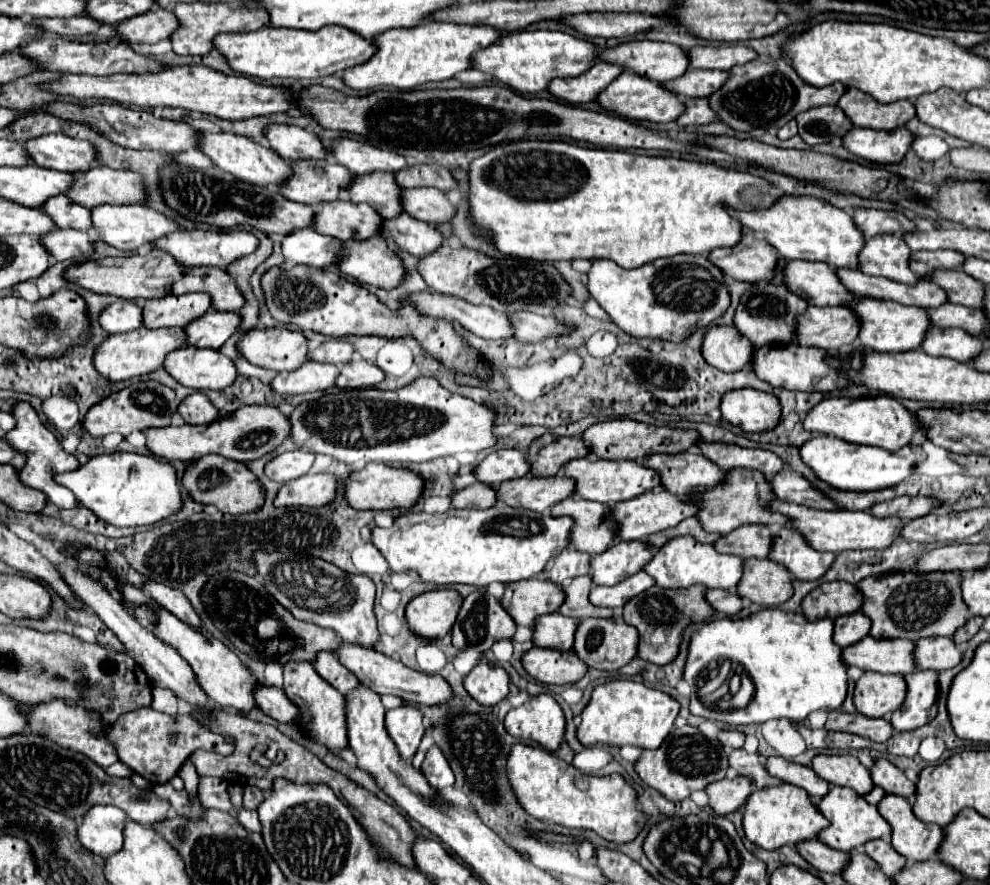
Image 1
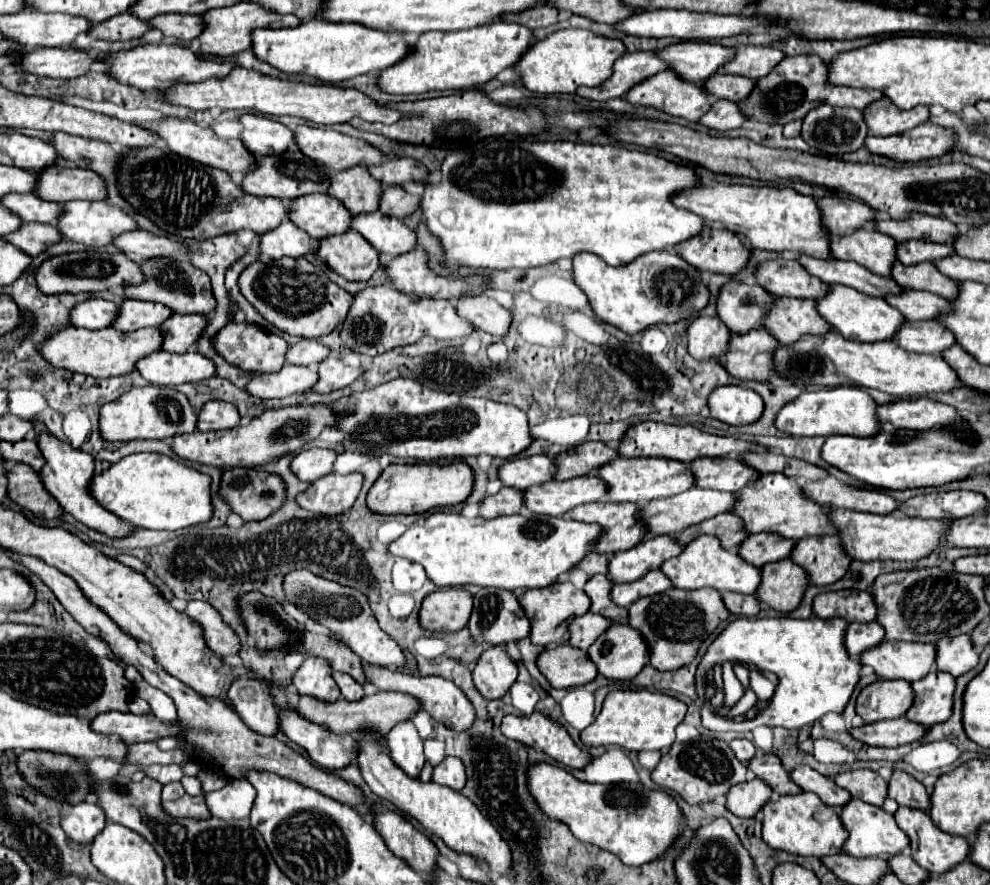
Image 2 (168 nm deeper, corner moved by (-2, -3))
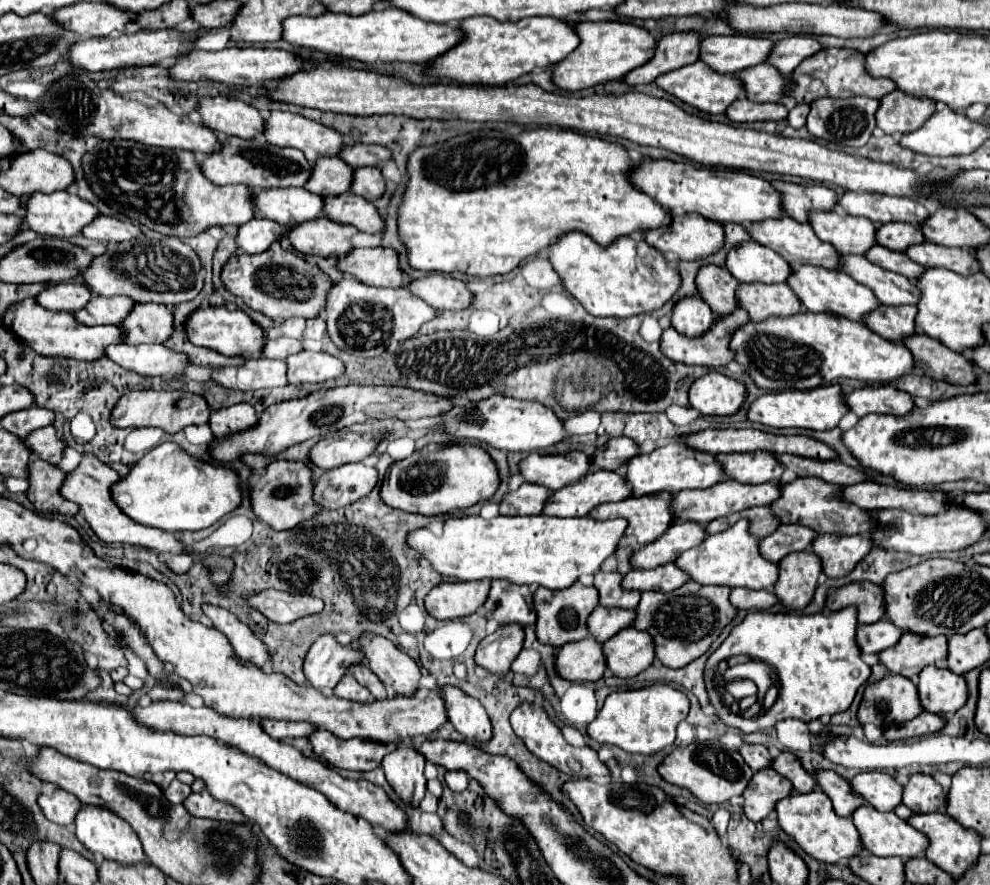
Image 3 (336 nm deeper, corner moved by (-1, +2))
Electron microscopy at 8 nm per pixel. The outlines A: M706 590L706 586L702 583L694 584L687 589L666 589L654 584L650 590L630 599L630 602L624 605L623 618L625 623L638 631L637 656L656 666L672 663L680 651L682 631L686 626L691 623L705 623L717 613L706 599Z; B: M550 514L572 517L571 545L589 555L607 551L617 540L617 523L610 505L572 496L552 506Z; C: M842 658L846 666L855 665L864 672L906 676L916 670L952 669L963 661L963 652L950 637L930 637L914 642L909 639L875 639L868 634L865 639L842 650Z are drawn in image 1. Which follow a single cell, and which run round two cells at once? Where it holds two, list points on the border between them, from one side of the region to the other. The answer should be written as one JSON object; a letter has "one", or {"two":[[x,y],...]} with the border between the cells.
{"A":"one","B":"one","C":{"two":[[915,642],[914,660],[917,669]]}}

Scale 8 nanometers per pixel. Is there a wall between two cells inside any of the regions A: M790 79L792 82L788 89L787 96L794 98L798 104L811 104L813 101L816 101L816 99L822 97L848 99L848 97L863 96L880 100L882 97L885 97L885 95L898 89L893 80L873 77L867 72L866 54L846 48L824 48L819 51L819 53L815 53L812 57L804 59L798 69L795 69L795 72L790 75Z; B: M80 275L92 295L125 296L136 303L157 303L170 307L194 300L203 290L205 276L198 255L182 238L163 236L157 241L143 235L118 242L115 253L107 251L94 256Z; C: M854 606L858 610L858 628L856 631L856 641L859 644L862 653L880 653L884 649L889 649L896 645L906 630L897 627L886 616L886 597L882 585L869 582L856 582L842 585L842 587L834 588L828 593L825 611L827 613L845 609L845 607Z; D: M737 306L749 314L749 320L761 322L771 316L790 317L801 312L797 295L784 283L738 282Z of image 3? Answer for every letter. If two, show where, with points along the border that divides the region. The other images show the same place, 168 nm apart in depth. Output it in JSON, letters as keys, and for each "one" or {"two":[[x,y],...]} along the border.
{"A":"one","B":"one","C":{"two":[[885,616],[875,622],[858,624]]},"D":"one"}

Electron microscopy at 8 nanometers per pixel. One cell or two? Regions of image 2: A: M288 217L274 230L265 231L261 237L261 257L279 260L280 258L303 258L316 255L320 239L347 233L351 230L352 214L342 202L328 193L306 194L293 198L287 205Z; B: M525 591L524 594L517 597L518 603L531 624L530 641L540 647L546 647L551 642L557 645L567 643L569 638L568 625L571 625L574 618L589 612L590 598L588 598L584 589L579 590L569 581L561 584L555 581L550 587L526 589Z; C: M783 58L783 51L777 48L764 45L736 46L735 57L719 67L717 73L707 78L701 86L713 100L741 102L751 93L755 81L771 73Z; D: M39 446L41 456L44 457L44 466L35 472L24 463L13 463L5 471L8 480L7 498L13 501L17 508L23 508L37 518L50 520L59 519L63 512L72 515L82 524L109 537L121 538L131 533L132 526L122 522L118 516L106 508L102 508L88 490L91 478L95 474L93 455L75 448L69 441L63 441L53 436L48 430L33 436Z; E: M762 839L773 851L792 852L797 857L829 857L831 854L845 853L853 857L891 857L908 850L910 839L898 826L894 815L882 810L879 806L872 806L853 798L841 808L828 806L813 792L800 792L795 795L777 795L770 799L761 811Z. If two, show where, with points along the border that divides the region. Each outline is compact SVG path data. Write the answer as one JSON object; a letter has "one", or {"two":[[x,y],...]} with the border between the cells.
{"A":{"two":[[287,219],[289,218],[309,235],[319,239]]},"B":"one","C":{"two":[[717,73],[739,74],[755,80]]},"D":{"two":[[39,472],[43,487],[57,501],[63,511]]},"E":{"two":[[840,808],[838,811],[839,820],[847,834],[842,845],[843,852]]}}

